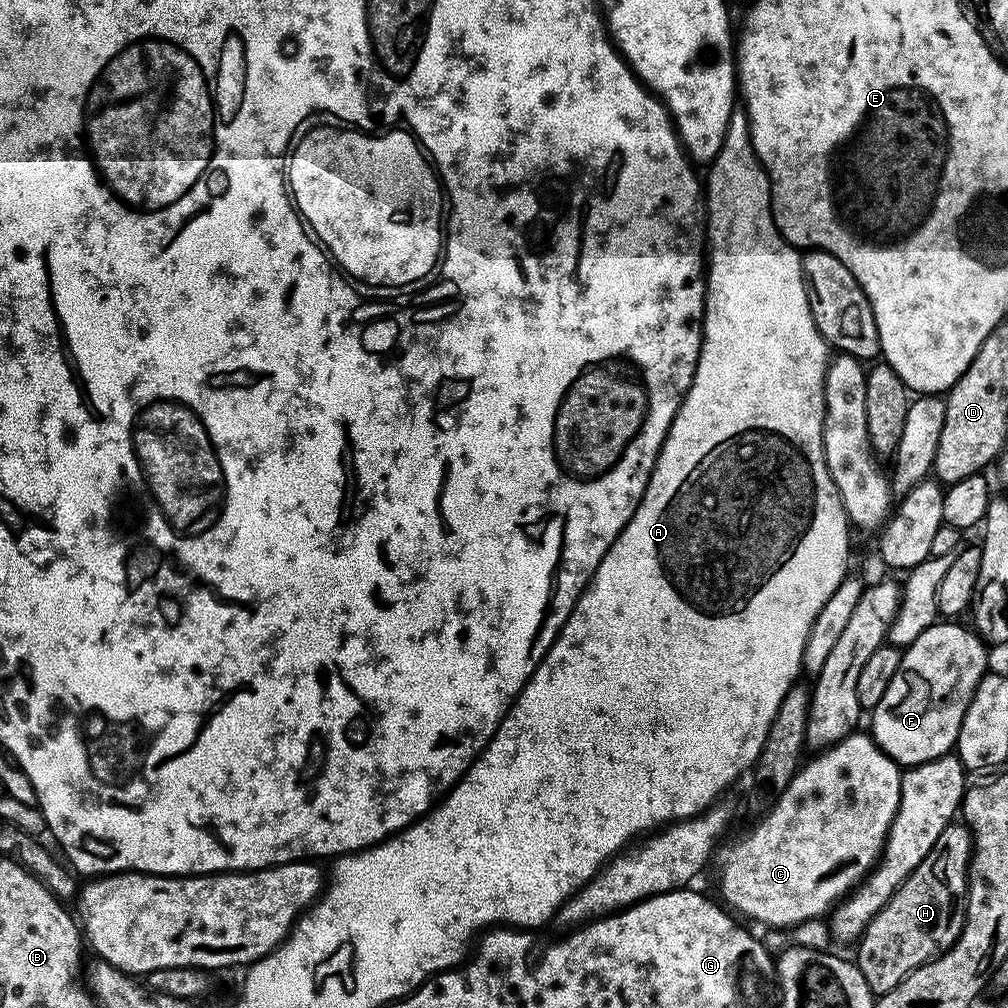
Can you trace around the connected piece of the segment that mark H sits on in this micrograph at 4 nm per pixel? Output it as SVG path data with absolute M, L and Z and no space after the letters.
M953 822L938 834L930 854L894 890L894 894L874 914L855 945L856 969L866 978L873 997L886 994L918 966L943 954L960 937L964 925L964 902L968 898L968 861L972 859L972 833L967 824Z

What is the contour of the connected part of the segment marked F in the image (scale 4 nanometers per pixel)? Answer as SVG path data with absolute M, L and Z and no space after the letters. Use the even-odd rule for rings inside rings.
M937 622L931 624L926 630L922 630L922 634L918 634L918 638L914 638L914 642L903 649L898 674L890 678L890 686L886 686L886 694L882 694L882 702L878 702L878 706L870 712L872 716L870 735L876 745L895 764L911 766L930 762L936 759L938 753L947 753L955 745L956 734L960 730L960 723L964 717L961 710L967 708L978 682L990 668L988 665L989 645L981 640L979 632L971 627L968 628L963 628L960 622ZM936 708L944 708L944 712L936 716ZM936 732L944 736L937 744Z

